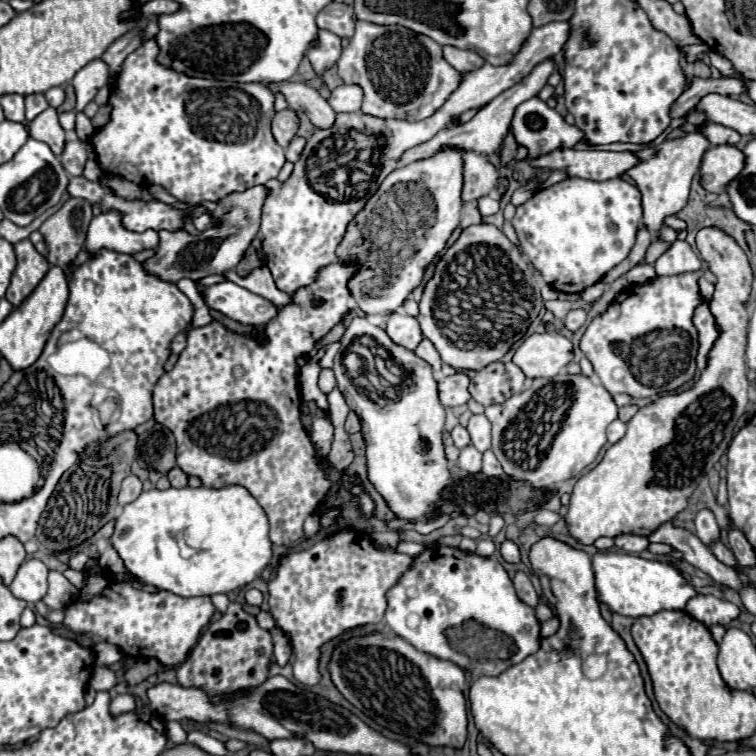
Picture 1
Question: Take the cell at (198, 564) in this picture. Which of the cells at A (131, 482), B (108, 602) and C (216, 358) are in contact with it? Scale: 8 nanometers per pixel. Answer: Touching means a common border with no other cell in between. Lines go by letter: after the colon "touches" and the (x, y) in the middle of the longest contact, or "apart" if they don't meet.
A: touches (134, 500)
B: touches (182, 596)
C: touches (254, 499)

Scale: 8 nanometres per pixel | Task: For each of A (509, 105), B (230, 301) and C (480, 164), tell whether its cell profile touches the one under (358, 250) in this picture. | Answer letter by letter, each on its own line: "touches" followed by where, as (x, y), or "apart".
A: touches (432, 156)
B: apart
C: touches (461, 177)

